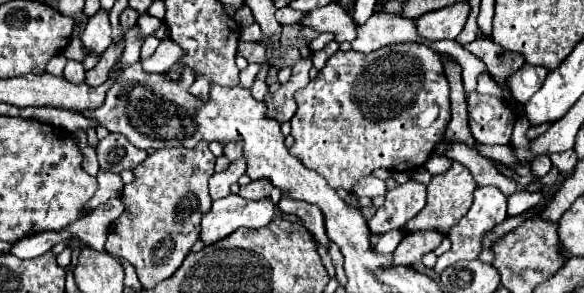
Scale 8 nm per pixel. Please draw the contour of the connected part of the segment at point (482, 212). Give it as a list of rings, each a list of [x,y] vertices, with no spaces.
[[[477,186],[471,210],[461,218],[459,224],[455,224],[455,228],[451,228],[451,234],[447,234],[451,238],[451,242],[453,242],[451,250],[437,258],[437,264],[435,264],[433,270],[437,274],[441,274],[447,266],[451,266],[455,262],[475,260],[479,256],[479,252],[481,252],[481,238],[483,238],[483,234],[487,230],[491,230],[493,226],[501,224],[505,220],[505,216],[507,216],[507,198],[505,198],[505,194],[499,188],[481,188],[481,186]]]

